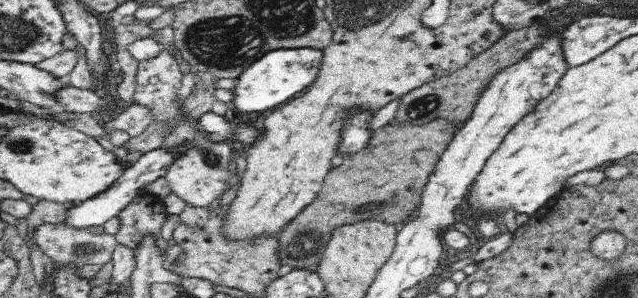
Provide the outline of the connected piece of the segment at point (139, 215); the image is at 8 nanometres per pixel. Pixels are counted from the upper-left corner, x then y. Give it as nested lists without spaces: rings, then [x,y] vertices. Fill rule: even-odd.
[[[138,193],[138,195],[119,212],[122,217],[122,229],[115,235],[118,244],[122,244],[132,251],[145,240],[146,236],[154,238],[154,246],[158,248],[162,258],[170,255],[168,245],[172,240],[160,236],[162,225],[166,223],[168,215],[163,200],[151,193]]]

